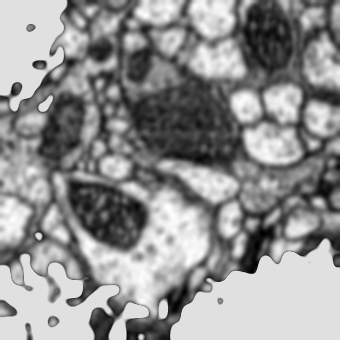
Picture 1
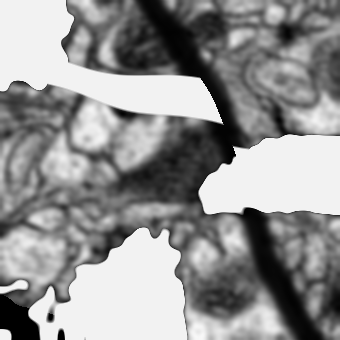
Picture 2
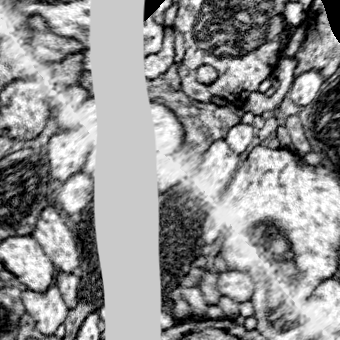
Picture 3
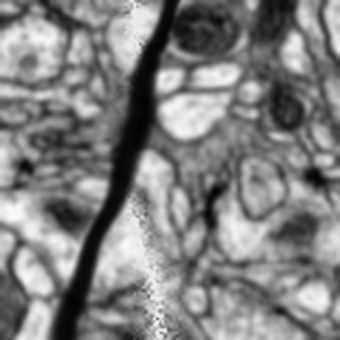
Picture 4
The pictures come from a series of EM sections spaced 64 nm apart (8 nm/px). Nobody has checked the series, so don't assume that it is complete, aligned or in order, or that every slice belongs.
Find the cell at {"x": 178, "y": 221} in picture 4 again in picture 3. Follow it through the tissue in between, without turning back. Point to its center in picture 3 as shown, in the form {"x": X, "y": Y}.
{"x": 240, "y": 137}

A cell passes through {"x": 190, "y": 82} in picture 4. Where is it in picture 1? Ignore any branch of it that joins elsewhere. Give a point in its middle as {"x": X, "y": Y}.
{"x": 284, "y": 103}

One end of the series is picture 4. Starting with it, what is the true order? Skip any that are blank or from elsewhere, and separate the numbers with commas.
4, 2, 3, 1

